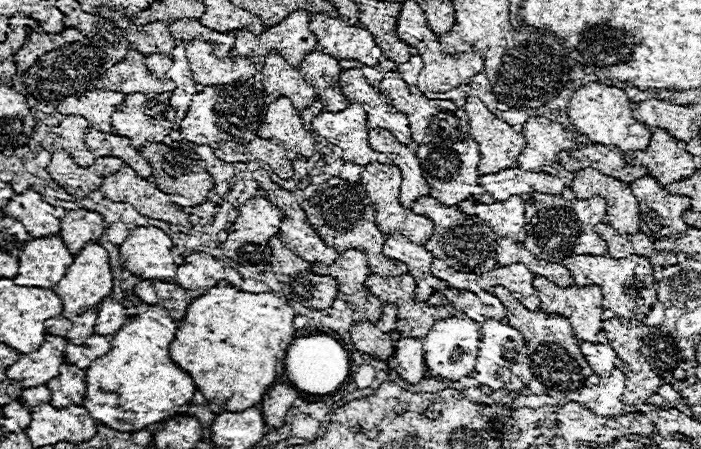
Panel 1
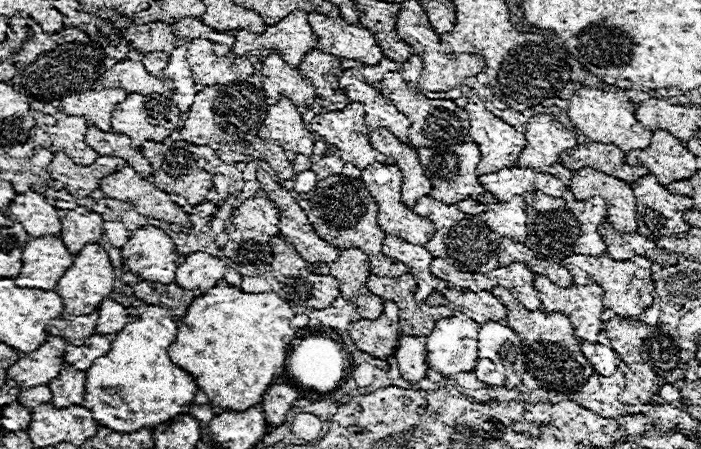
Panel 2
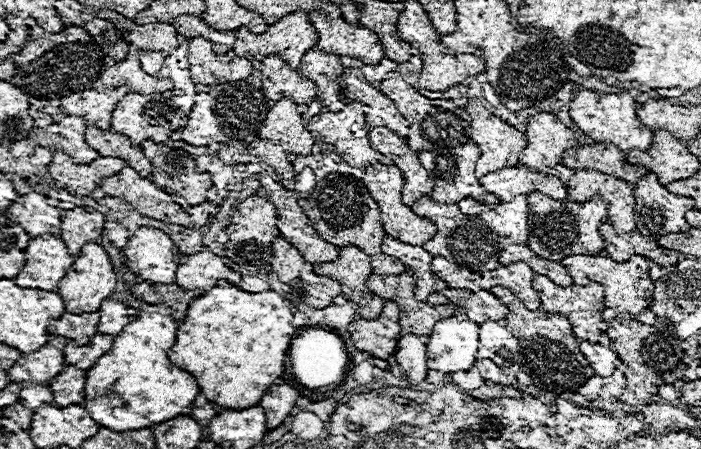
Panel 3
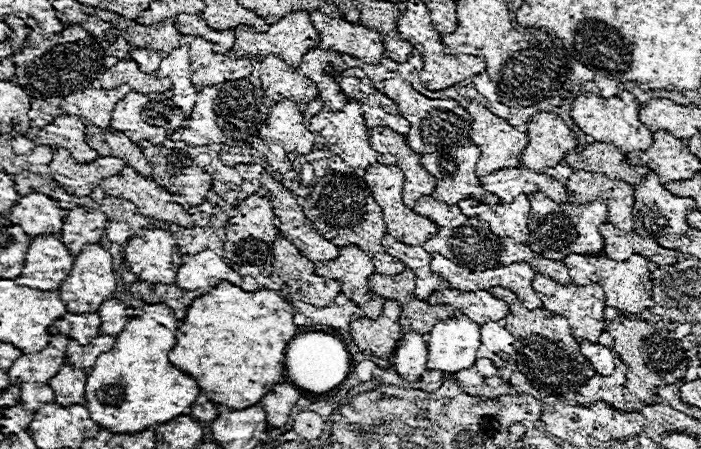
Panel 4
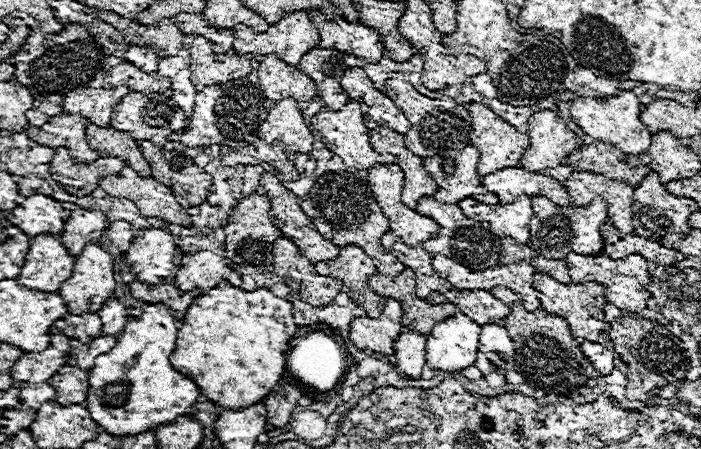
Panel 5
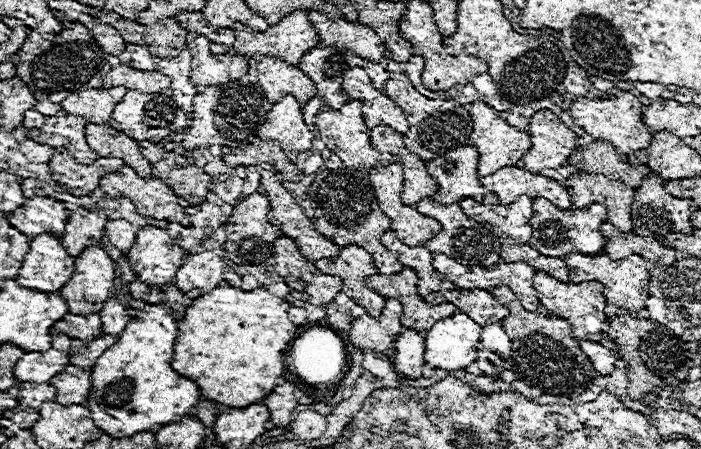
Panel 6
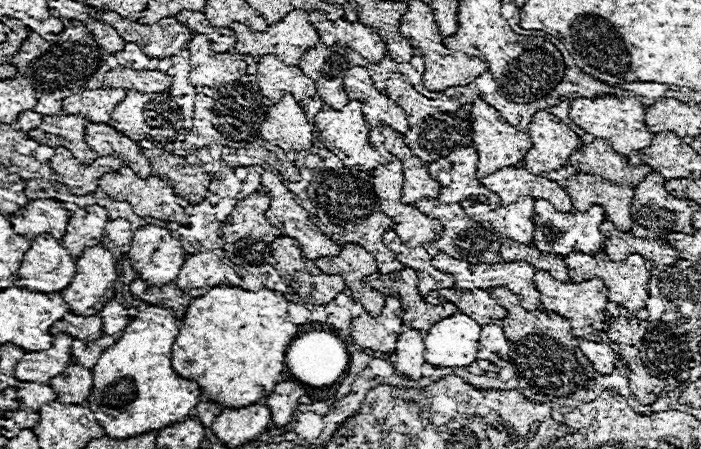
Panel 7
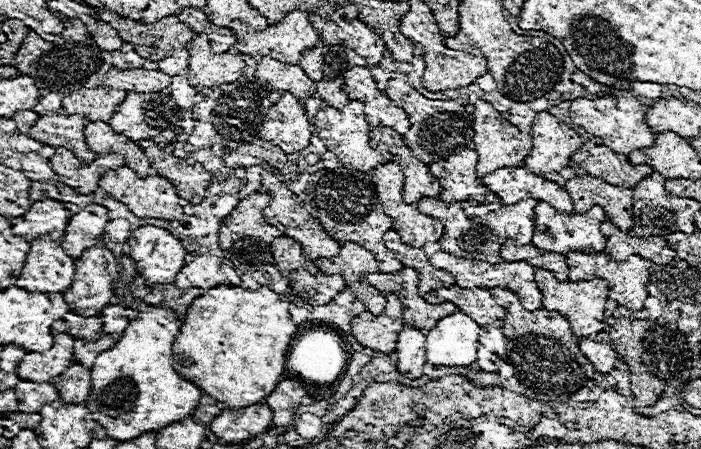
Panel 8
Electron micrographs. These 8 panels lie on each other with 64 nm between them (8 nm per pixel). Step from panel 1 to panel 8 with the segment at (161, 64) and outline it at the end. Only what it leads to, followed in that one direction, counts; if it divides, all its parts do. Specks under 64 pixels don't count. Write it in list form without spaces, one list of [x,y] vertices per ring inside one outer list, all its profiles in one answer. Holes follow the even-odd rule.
[[[122,44],[120,50],[112,52],[114,56],[114,66],[128,70],[128,68],[150,68],[150,66],[158,66],[156,62],[146,62],[146,58],[138,56],[138,52],[134,52],[134,48],[130,44]]]

